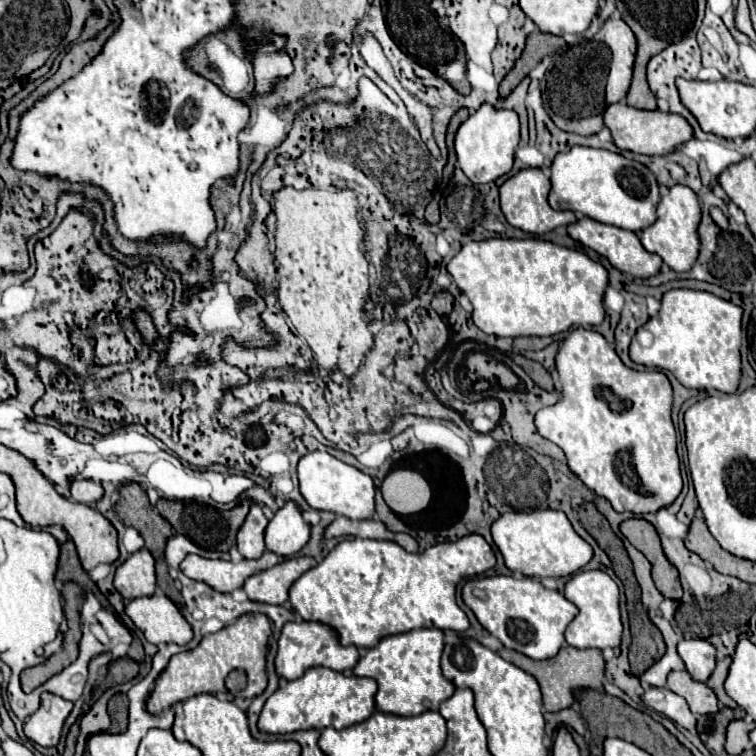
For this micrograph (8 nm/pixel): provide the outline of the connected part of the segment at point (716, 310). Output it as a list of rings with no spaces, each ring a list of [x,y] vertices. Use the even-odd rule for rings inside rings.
[[[669,290],[663,294],[661,310],[657,316],[649,318],[643,330],[653,334],[651,346],[643,348],[637,338],[631,342],[631,360],[643,366],[669,370],[683,386],[697,388],[697,390],[719,390],[719,392],[735,392],[741,376],[741,314],[743,310],[711,292],[701,290]]]

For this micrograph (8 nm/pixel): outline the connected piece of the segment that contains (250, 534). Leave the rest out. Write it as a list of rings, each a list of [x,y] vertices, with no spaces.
[[[251,504],[251,510],[237,532],[237,548],[243,558],[259,558],[265,550],[263,534],[267,528],[267,518],[259,504]]]

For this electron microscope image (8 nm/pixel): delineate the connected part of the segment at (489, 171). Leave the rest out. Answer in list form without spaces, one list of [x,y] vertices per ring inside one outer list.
[[[481,104],[457,130],[455,134],[455,154],[457,164],[465,176],[475,184],[493,182],[507,174],[513,166],[513,154],[519,144],[519,116],[513,110],[501,110],[493,104]]]

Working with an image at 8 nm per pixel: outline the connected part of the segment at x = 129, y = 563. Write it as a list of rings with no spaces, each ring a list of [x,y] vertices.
[[[147,548],[133,552],[115,570],[115,590],[125,598],[133,600],[139,596],[151,596],[155,592],[155,562]]]

